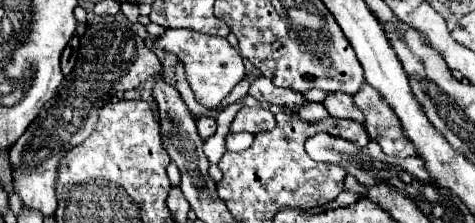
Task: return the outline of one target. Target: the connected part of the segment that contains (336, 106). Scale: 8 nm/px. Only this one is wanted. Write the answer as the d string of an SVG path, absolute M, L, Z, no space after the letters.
M333 92L323 100L323 106L333 118L351 118L351 120L357 120L359 124L363 124L365 120L365 116L361 116L361 110L353 104L353 98L349 94Z

